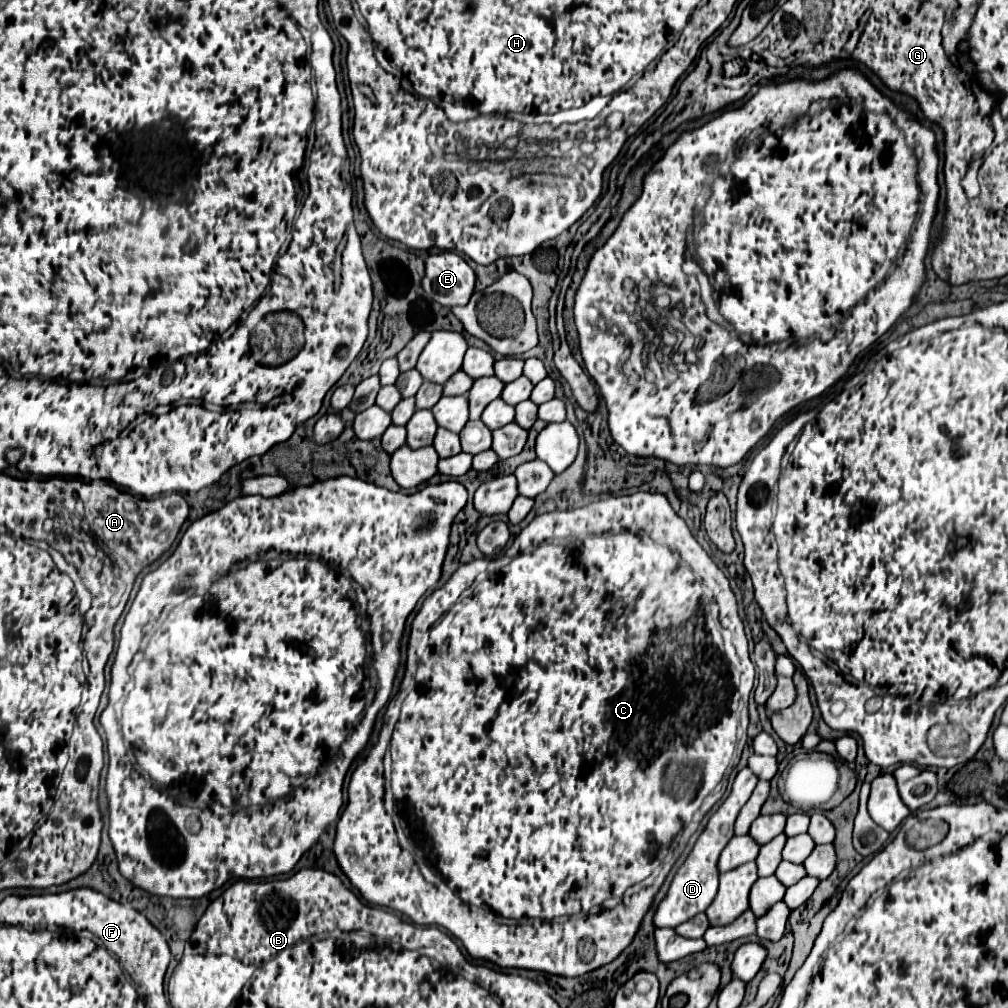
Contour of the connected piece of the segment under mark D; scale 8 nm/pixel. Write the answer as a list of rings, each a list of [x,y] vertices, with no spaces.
[[[744,768],[736,774],[736,780],[732,784],[732,790],[728,794],[728,798],[720,804],[720,808],[710,816],[706,828],[702,830],[702,834],[698,836],[696,844],[692,846],[690,854],[686,856],[684,864],[678,868],[676,876],[670,882],[670,888],[664,896],[664,900],[658,904],[656,912],[654,912],[654,926],[656,928],[676,928],[678,924],[690,920],[692,916],[696,916],[698,912],[704,912],[710,902],[716,896],[718,890],[718,856],[722,852],[722,848],[728,844],[728,840],[734,836],[734,820],[738,816],[738,810],[746,804],[746,800],[750,798],[754,786],[756,786],[758,778],[754,776],[752,770]]]

